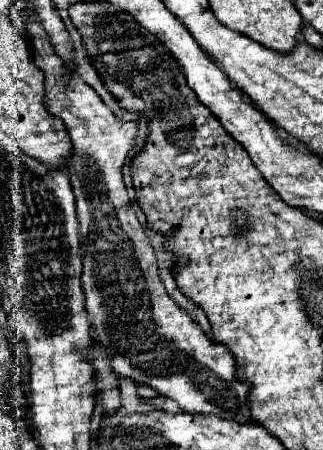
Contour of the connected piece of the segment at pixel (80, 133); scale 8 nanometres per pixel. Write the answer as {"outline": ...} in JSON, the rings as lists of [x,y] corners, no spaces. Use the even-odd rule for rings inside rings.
{"outline":[[[28,22],[28,34],[32,36],[34,62],[44,72],[44,90],[46,90],[44,104],[48,106],[48,112],[52,116],[58,116],[64,120],[74,146],[74,156],[68,162],[68,174],[74,186],[76,212],[80,222],[80,240],[84,248],[82,288],[86,296],[86,312],[92,324],[94,340],[108,352],[112,370],[118,376],[132,378],[138,384],[150,386],[160,396],[178,402],[180,410],[198,412],[198,414],[216,414],[220,418],[228,418],[236,422],[250,422],[250,410],[246,400],[248,386],[236,380],[236,364],[232,354],[226,350],[226,346],[220,346],[208,340],[200,324],[194,322],[194,318],[168,296],[158,276],[154,250],[128,200],[124,180],[122,180],[122,166],[136,142],[138,122],[132,122],[132,120],[126,122],[114,116],[114,112],[100,100],[100,96],[86,82],[82,82],[78,74],[72,74],[72,78],[64,82],[62,78],[64,62],[54,54],[46,38],[46,32],[38,22]]]}

